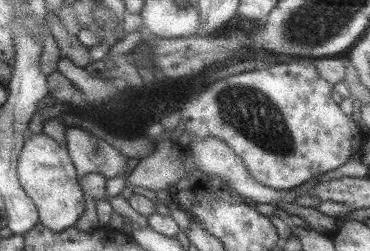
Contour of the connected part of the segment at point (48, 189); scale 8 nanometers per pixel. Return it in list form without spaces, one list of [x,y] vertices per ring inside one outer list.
[[[44,133],[31,134],[22,146],[17,165],[17,179],[38,214],[38,222],[51,232],[60,232],[75,225],[85,209],[83,193],[75,179],[76,169],[65,146]]]

